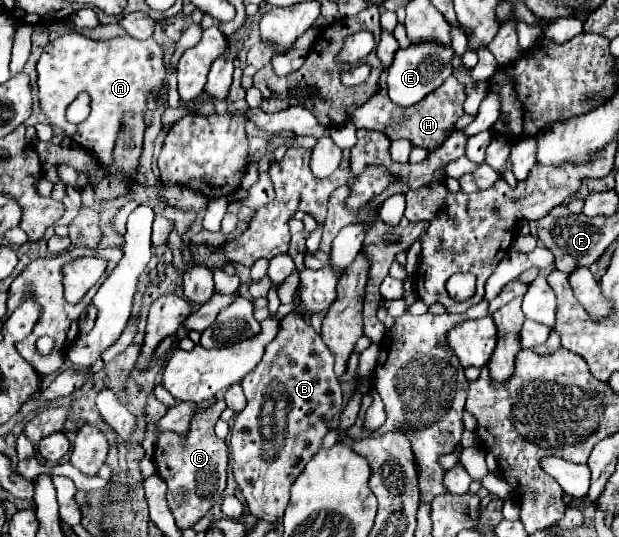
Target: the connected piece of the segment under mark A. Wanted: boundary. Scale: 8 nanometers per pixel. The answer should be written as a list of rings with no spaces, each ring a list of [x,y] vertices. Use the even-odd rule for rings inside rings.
[[[64,34],[48,42],[36,70],[40,110],[46,116],[46,122],[52,128],[64,130],[74,144],[88,154],[94,154],[102,168],[108,168],[114,162],[112,152],[122,130],[124,114],[146,112],[148,98],[160,98],[168,76],[162,46],[154,38],[136,40],[128,34],[112,40],[90,40],[82,34]],[[80,92],[90,94],[92,112],[82,124],[70,124],[64,112]]]

